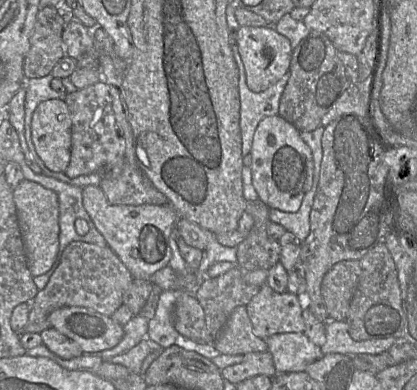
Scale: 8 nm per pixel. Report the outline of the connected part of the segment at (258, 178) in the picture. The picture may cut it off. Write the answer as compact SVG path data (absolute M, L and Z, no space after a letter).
M278 115L262 119L255 131L251 148L252 184L259 199L270 209L294 213L299 210L305 194L313 185L314 164L309 146L302 140L300 131Z

